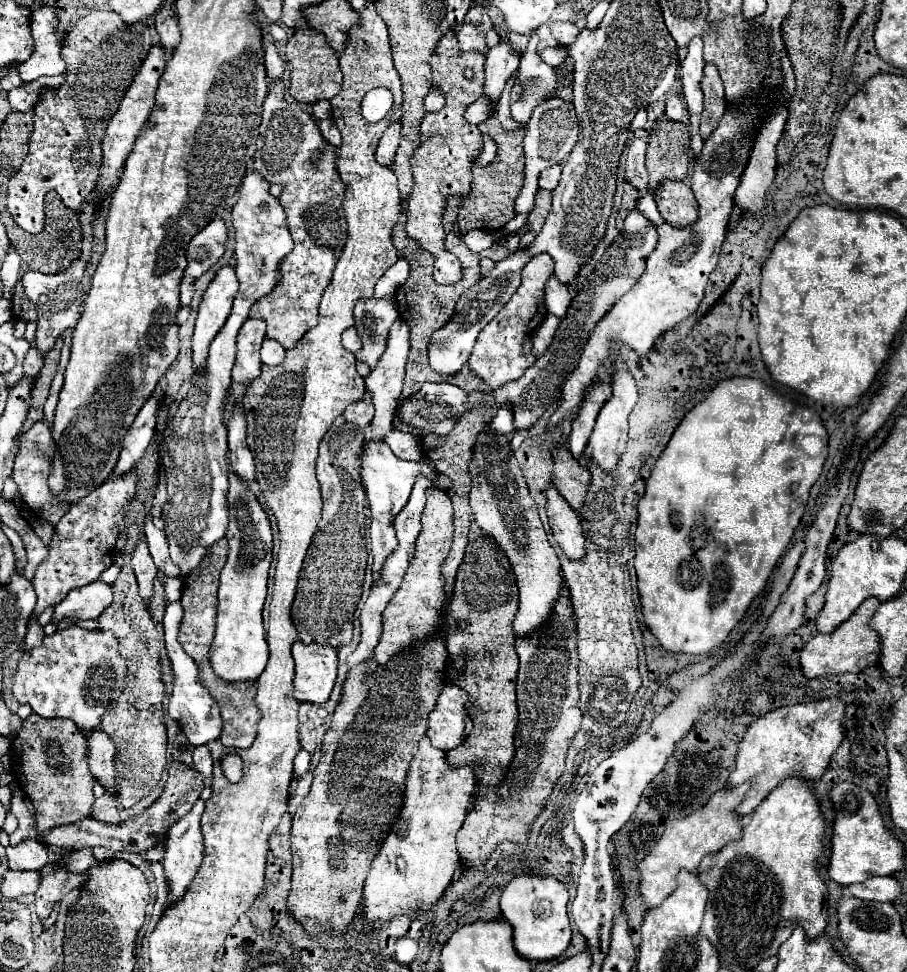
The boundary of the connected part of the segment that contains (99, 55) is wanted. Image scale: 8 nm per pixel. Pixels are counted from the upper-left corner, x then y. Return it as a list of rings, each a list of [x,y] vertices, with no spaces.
[[[93,10],[91,14],[79,18],[73,30],[65,34],[61,56],[67,64],[67,80],[61,88],[51,88],[49,94],[39,96],[39,102],[35,104],[35,130],[29,140],[29,152],[25,156],[21,170],[9,180],[7,186],[7,200],[9,200],[7,206],[11,208],[13,220],[23,230],[31,234],[39,234],[43,230],[45,216],[33,216],[33,212],[37,202],[43,202],[43,196],[49,190],[57,190],[63,204],[69,210],[79,212],[81,204],[95,188],[99,176],[101,134],[105,132],[105,126],[109,124],[111,116],[117,112],[121,94],[125,94],[129,82],[133,82],[133,74],[137,74],[137,70],[141,68],[141,62],[145,60],[145,54],[149,52],[151,44],[153,44],[153,36],[149,32],[147,22],[125,24],[119,14],[103,12],[103,10]]]

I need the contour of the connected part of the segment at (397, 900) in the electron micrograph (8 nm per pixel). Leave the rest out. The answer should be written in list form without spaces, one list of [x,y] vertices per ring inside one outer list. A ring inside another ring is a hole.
[[[423,736],[409,766],[403,808],[393,820],[365,880],[363,910],[369,924],[375,920],[389,920],[397,914],[415,916],[417,912],[429,910],[437,898],[441,898],[459,864],[455,834],[463,826],[473,790],[473,768],[451,768],[447,764],[447,752],[433,748],[431,740]]]

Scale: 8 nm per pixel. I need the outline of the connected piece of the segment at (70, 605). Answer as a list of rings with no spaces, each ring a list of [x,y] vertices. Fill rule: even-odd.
[[[101,580],[69,592],[69,596],[55,606],[53,622],[63,618],[99,618],[113,604],[113,588]]]

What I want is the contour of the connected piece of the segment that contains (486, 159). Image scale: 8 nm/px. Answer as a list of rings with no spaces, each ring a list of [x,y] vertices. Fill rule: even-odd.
[[[483,138],[483,152],[475,158],[475,164],[485,166],[485,164],[489,164],[489,162],[495,158],[495,154],[497,154],[497,150],[495,150],[495,142],[493,142],[491,138]]]

